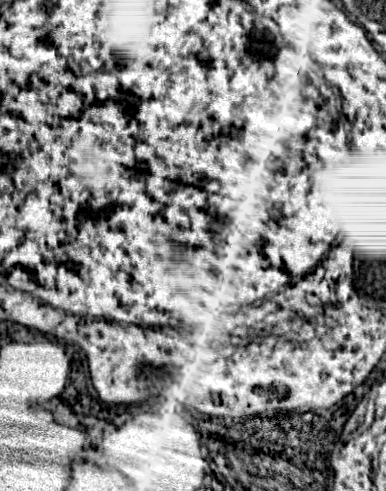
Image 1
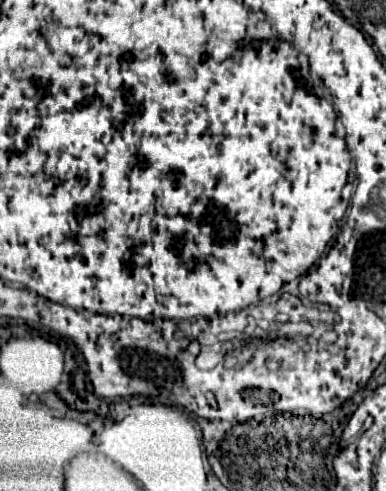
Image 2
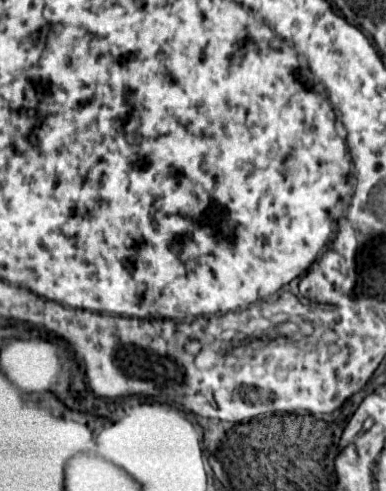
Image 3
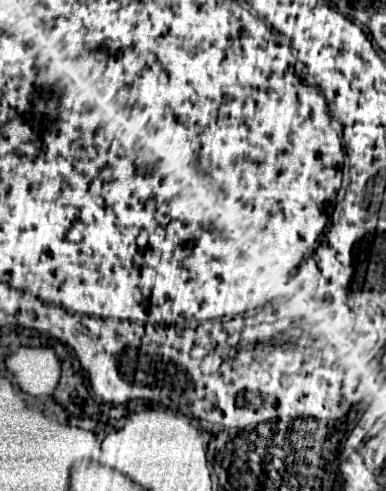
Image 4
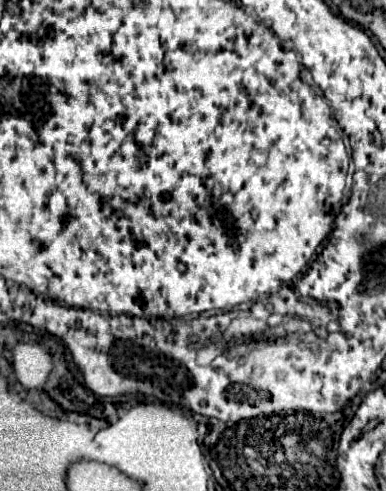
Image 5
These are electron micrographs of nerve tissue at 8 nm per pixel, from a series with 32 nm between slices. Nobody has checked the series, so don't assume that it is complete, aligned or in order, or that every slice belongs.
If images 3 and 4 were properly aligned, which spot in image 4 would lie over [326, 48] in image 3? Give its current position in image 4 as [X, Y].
[321, 42]

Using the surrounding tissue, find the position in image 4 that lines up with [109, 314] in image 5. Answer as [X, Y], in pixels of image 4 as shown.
[114, 320]

